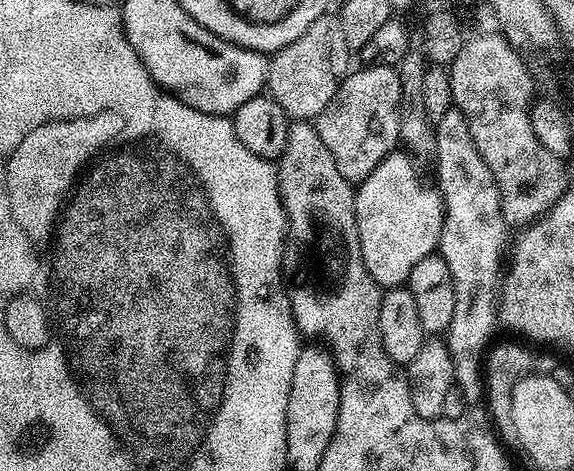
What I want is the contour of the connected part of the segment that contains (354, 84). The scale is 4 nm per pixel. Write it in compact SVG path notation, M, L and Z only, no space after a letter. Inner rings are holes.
M377 64L375 66L360 66L356 69L349 71L348 75L344 77L344 80L338 86L338 90L334 94L334 98L326 106L326 110L322 110L322 114L317 116L314 123L318 134L322 138L322 142L326 146L326 150L330 150L330 154L334 154L334 166L338 166L338 174L342 174L342 178L346 178L350 182L359 182L365 180L371 172L385 158L392 155L394 149L397 147L400 138L400 73L395 67L386 64Z

